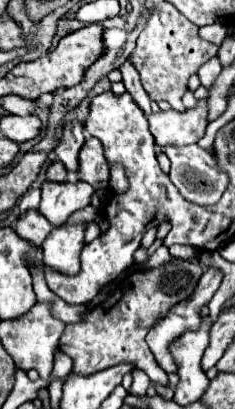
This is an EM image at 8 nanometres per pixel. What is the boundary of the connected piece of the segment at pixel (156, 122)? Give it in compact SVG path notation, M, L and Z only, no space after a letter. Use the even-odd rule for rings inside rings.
M198 100L198 106L186 112L160 110L150 114L148 122L158 146L196 144L208 126L208 102Z

